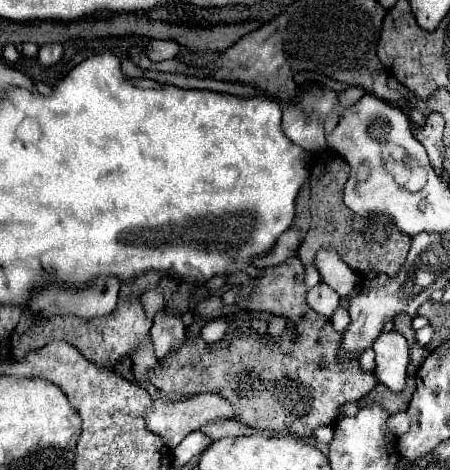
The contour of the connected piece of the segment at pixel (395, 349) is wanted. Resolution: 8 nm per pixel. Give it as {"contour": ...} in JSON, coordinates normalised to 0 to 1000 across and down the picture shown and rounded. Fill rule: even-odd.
{"contour":[[[876,700],[849,704],[827,743],[836,747],[836,806],[876,836],[893,832],[907,781],[907,730],[898,713]]]}

